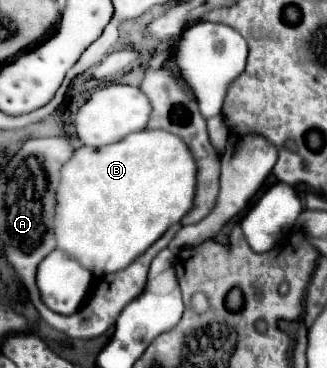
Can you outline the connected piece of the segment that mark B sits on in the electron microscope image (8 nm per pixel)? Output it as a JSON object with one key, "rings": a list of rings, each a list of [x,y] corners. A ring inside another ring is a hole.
{"rings":[[[163,130],[133,132],[121,142],[103,148],[77,148],[71,160],[61,170],[59,188],[55,194],[53,234],[57,248],[73,256],[91,274],[109,274],[127,268],[141,256],[159,236],[175,222],[179,222],[193,206],[195,196],[195,160],[187,146],[173,134]]]}

